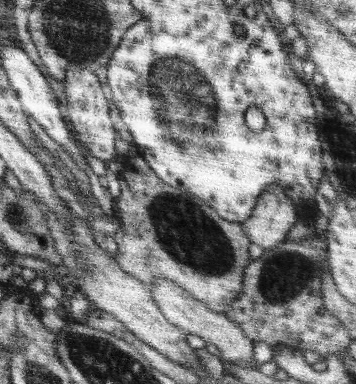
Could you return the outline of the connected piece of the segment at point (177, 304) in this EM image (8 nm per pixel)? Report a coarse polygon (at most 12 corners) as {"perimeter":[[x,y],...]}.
{"perimeter":[[173,281],[149,287],[162,315],[215,345],[220,359],[257,366],[253,341]]}

